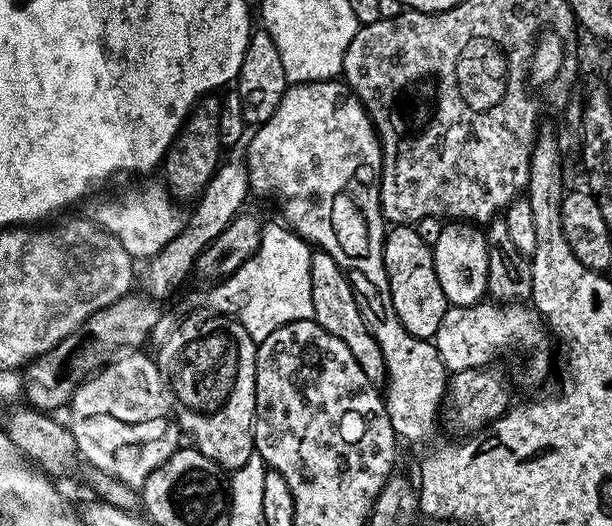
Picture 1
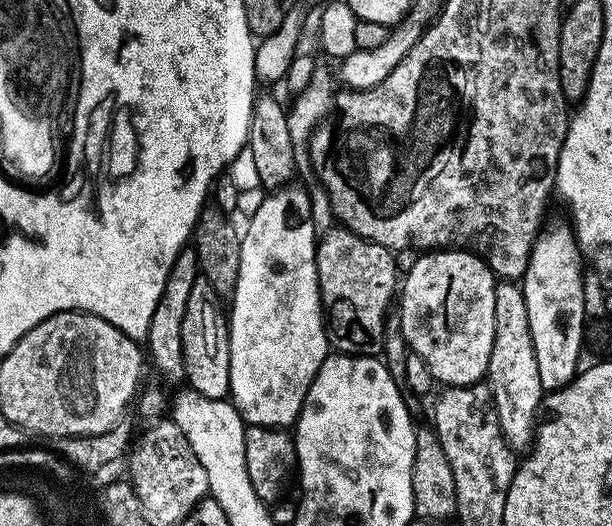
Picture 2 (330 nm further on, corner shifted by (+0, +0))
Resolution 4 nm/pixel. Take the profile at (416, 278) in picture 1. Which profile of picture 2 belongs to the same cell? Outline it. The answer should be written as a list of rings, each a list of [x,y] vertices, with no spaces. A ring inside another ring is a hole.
[[[333,226],[319,237],[316,245],[316,269],[320,302],[329,331],[329,345],[340,354],[379,357],[384,351],[384,321],[398,292],[398,273],[393,253],[374,242],[356,236],[348,228]]]

